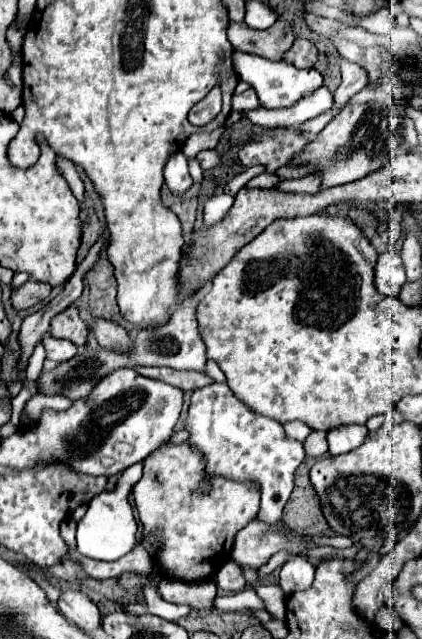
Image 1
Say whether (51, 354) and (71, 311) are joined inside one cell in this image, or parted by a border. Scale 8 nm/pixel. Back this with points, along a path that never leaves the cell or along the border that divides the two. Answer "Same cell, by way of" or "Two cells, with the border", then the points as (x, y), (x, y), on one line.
Two cells, with the border (49, 333), (54, 338), (70, 340), (71, 343), (74, 343), (77, 347), (80, 348)

